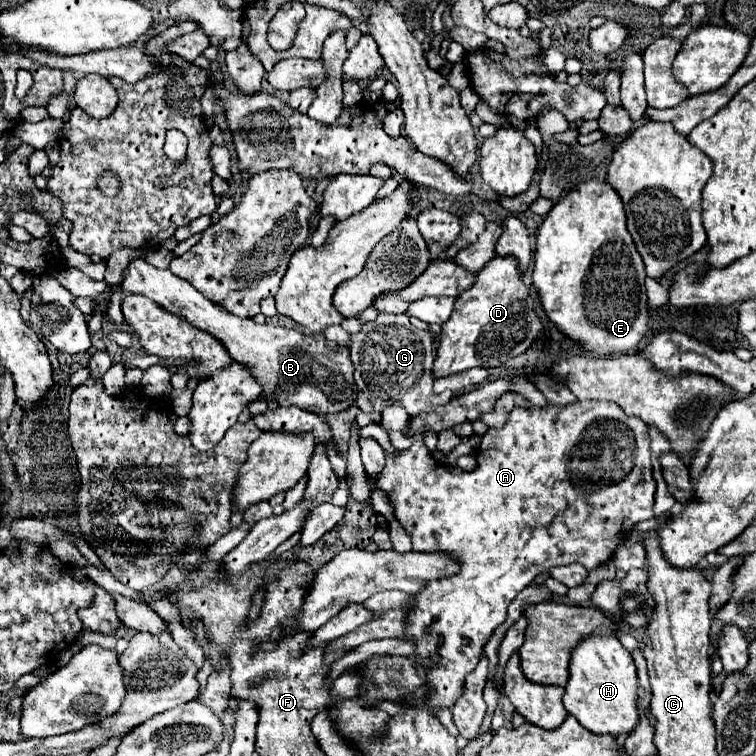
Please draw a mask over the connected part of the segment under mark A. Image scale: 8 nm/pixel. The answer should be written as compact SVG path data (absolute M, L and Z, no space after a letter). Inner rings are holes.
M590 400L576 401L575 404L569 404L569 406L551 406L549 404L545 408L537 408L537 406L531 406L529 410L517 408L517 410L513 410L513 414L509 416L509 422L503 428L499 428L499 430L489 428L489 432L481 440L479 452L481 454L477 454L479 456L477 470L473 470L469 474L451 476L445 466L441 466L439 462L435 462L429 456L429 450L423 444L423 434L419 434L417 438L413 438L413 446L409 450L399 452L399 456L387 456L385 470L381 472L381 478L377 478L379 490L383 490L391 500L395 518L401 522L405 532L411 536L413 550L417 550L417 552L445 552L459 564L459 572L455 576L443 578L443 580L433 580L433 582L429 582L429 586L423 586L411 598L413 604L411 604L411 610L407 612L407 618L405 618L403 638L411 640L415 644L415 656L421 658L421 664L423 664L427 676L433 676L433 678L425 678L425 686L433 692L429 692L429 694L413 692L413 694L407 696L407 702L411 706L429 708L435 716L439 714L441 708L451 708L457 702L457 698L463 694L465 676L475 670L475 666L479 664L479 660L483 656L483 646L489 642L495 628L505 622L507 606L523 588L527 588L535 580L537 574L541 574L541 572L545 572L553 566L567 566L567 564L573 564L573 562L579 562L587 570L593 570L593 568L597 568L597 566L601 566L601 564L605 564L613 558L617 544L623 538L629 536L629 532L635 528L635 524L653 518L655 480L653 480L653 466L651 466L651 452L649 452L649 428L641 422L641 418L625 416L622 408L613 402ZM433 656L437 656L435 662L431 660Z

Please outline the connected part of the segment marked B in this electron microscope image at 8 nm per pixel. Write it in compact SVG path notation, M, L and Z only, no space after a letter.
M137 258L127 266L129 276L123 278L123 290L131 294L147 296L163 310L187 320L193 328L203 330L217 338L229 352L229 356L245 366L251 376L263 386L263 396L273 398L279 406L299 406L313 414L335 414L347 410L357 400L357 386L353 380L353 364L349 360L349 348L341 348L335 342L327 342L323 336L301 334L293 328L255 324L253 320L239 318L211 300L199 290L189 286L183 278L167 270L159 270L145 260Z

